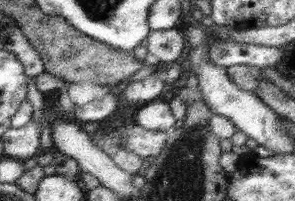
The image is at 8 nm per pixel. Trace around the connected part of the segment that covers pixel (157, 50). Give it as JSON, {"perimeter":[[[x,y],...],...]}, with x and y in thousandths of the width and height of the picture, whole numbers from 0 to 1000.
{"perimeter":[[[597,139],[559,154],[512,154],[495,234],[515,299],[586,313],[624,264],[634,224],[627,174]]]}

